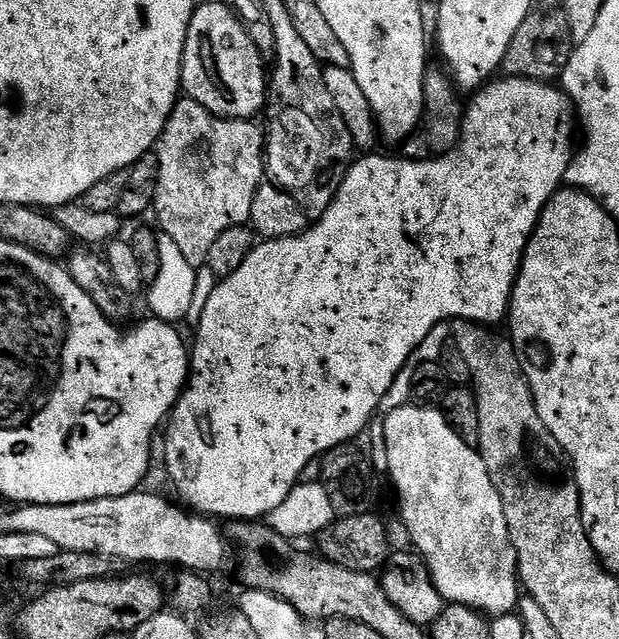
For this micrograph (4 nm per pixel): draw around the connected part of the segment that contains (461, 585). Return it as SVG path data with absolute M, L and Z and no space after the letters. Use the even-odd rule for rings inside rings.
M407 406L393 409L387 416L390 417L382 428L382 436L386 439L390 480L398 491L406 532L415 544L417 555L423 557L430 568L436 590L440 590L443 601L476 608L487 617L511 615L520 599L518 555L508 534L504 502L500 502L500 494L496 486L492 486L482 453L456 434L437 407Z

